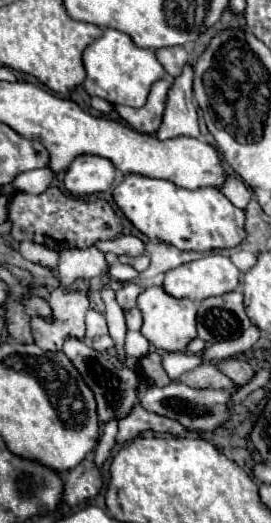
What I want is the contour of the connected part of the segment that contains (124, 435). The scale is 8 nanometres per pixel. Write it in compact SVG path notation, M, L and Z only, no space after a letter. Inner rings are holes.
M140 402L134 404L134 408L130 410L130 414L124 416L118 422L118 426L120 426L118 436L116 436L116 442L118 444L130 442L130 440L134 440L138 434L142 434L146 430L168 432L168 434L174 434L174 436L184 436L188 432L188 428L182 426L178 420L172 420L172 418L166 418L166 416L160 416L160 414L154 414L154 412L148 412L148 410L142 408Z

